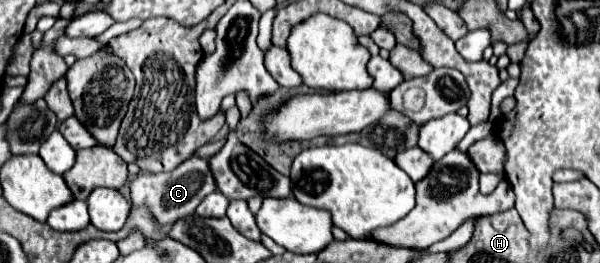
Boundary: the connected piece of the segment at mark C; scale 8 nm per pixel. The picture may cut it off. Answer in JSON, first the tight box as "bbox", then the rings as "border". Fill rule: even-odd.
{"bbox":[131,156,217,224],"border":[[[191,156],[171,172],[139,174],[135,178],[135,182],[131,184],[131,200],[133,200],[133,206],[139,206],[139,204],[149,206],[149,210],[153,212],[157,222],[167,224],[167,222],[175,222],[179,218],[191,216],[195,212],[195,208],[201,204],[201,200],[207,194],[215,192],[215,188],[217,186],[215,186],[215,178],[213,178],[213,172],[209,166],[209,158]]]}

